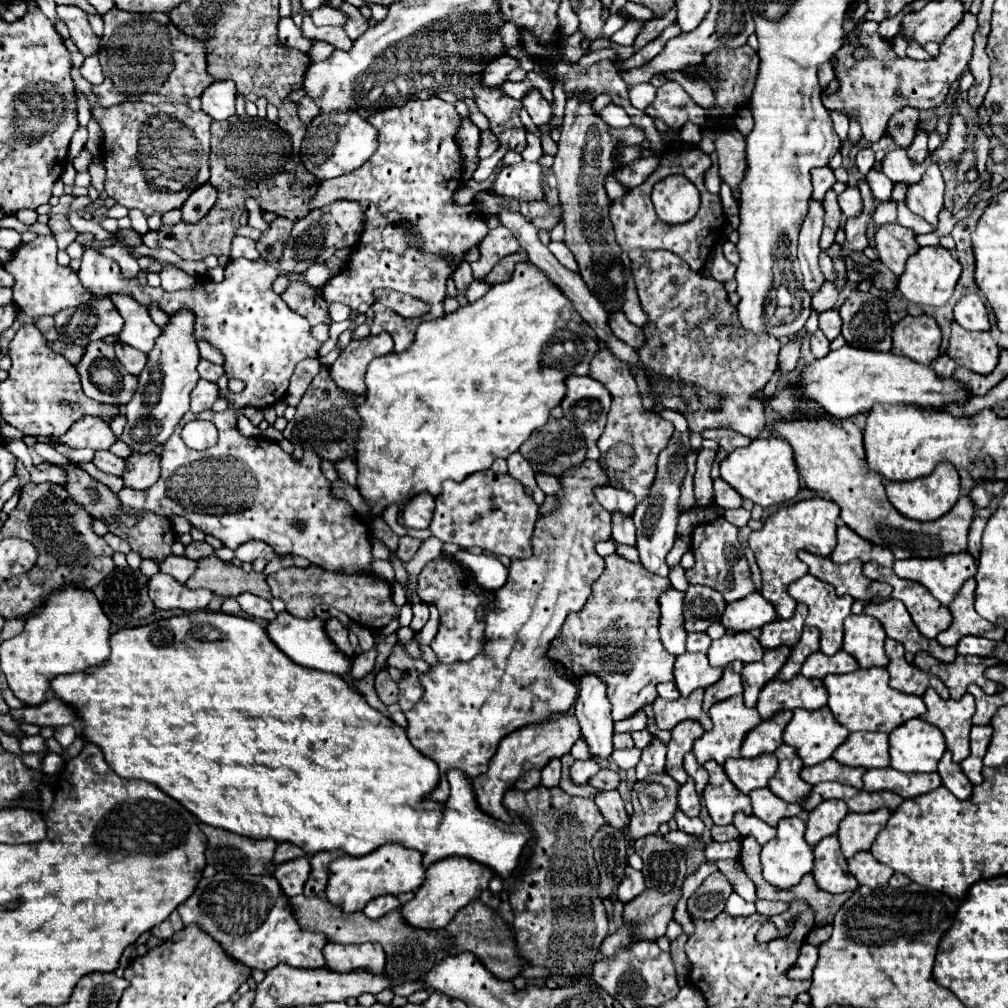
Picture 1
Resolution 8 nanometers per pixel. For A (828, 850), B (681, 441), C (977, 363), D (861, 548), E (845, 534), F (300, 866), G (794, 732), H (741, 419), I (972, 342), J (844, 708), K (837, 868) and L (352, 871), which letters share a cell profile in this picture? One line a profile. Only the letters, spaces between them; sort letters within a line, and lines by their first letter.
A K
B
C I
D E
F
G
H
J
L

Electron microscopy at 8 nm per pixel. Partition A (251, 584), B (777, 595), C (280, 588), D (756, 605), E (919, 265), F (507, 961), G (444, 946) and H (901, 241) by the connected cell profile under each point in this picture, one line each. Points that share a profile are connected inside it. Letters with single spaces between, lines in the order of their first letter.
A
B
C
D
E
F G
H

